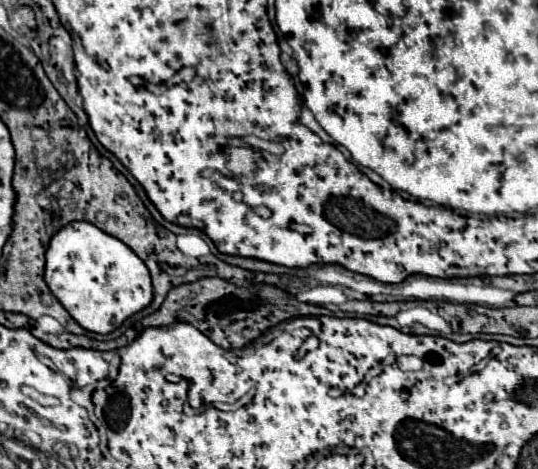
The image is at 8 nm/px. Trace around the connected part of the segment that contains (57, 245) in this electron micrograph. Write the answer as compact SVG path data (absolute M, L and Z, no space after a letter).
M71 222L49 242L45 252L45 282L75 322L97 334L109 334L129 316L153 300L149 270L143 260L121 240L105 234L91 222Z

